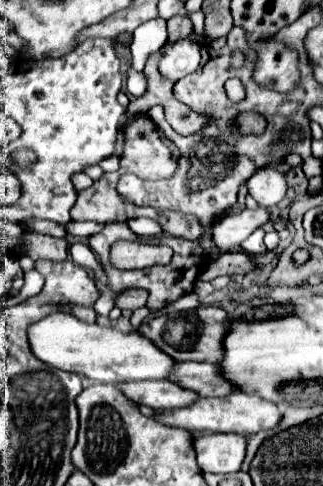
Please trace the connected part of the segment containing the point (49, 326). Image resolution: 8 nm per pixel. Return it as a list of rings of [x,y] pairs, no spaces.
[[[51,314],[29,328],[29,344],[39,360],[47,366],[75,372],[91,380],[115,384],[125,380],[161,380],[171,374],[175,360],[159,350],[141,332],[123,334],[115,328],[105,328],[97,324],[85,324],[71,314]]]

